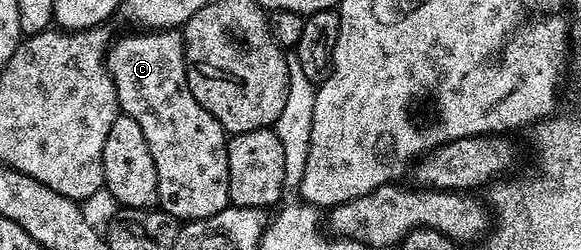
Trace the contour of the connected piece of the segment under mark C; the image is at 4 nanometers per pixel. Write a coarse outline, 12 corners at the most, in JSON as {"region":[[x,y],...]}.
{"region":[[176,29],[106,66],[179,223],[231,204],[228,134],[192,95]]}

